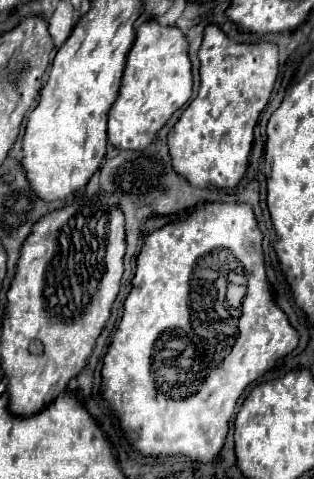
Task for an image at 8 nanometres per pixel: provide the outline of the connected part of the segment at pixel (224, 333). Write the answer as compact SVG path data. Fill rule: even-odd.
M206 203L198 209L194 209L186 221L170 223L162 229L156 229L144 239L142 251L136 259L136 275L132 281L132 291L124 303L124 315L122 321L114 333L112 345L104 357L102 367L102 391L104 399L112 405L114 413L122 421L122 429L128 437L128 441L134 443L134 447L144 455L186 455L196 461L212 461L228 435L228 423L234 415L236 403L244 389L254 383L258 377L262 377L266 371L270 371L278 359L288 355L298 345L298 331L288 323L288 317L284 311L276 305L274 295L270 293L270 285L266 279L266 267L264 267L264 253L262 253L262 231L256 223L254 211L246 203Z

